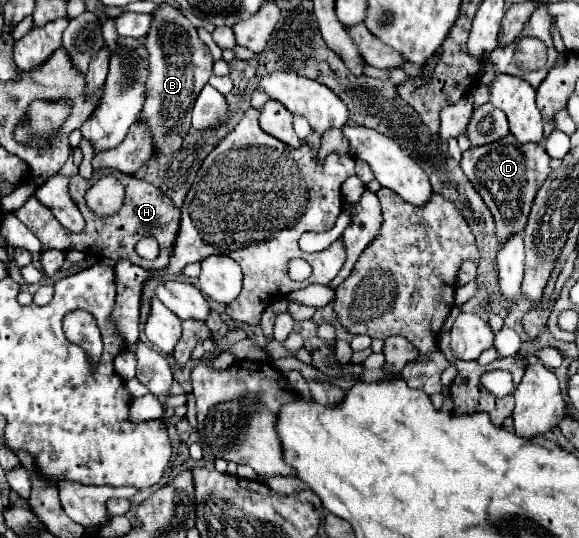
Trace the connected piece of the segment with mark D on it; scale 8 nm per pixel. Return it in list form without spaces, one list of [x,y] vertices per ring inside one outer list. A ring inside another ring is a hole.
[[[505,136],[493,144],[469,148],[463,152],[461,168],[473,188],[483,196],[487,208],[493,212],[499,250],[505,246],[505,240],[513,236],[513,232],[521,232],[525,228],[533,198],[551,172],[549,160],[551,158],[547,156],[543,146],[519,144],[515,136]]]

